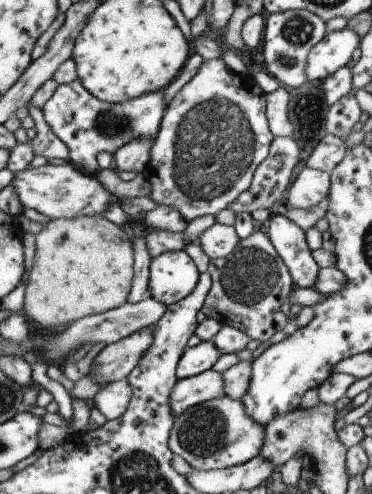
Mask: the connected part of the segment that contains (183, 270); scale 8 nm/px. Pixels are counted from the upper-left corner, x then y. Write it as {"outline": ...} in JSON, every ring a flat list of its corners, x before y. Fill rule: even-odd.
{"outline":[[184,250,168,252,153,260,149,280,153,298,166,305,176,305,196,290,201,274]]}

